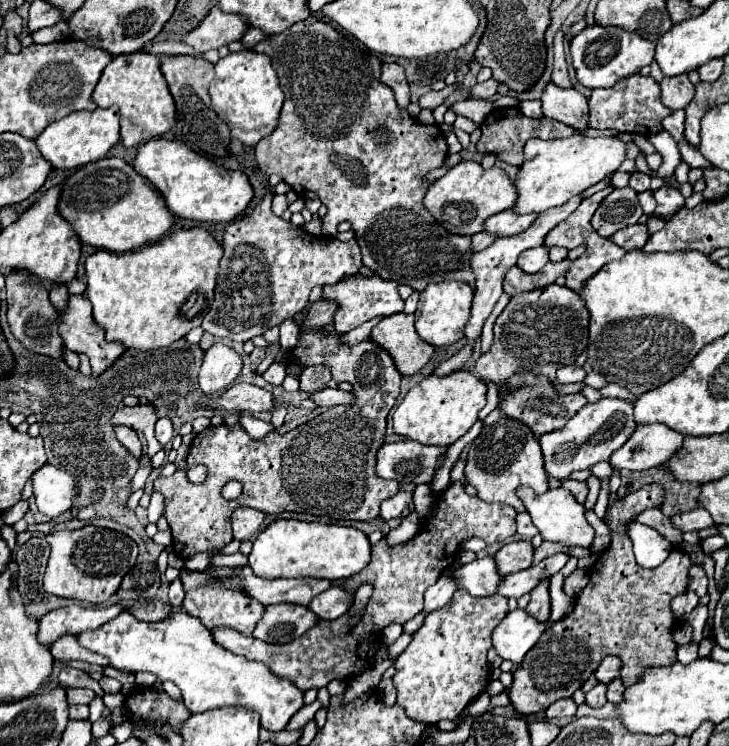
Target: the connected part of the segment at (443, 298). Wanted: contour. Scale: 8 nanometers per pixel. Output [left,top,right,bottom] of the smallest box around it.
[416,281,474,345]

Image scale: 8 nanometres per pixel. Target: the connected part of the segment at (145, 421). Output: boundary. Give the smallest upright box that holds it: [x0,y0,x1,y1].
[112,405,162,457]

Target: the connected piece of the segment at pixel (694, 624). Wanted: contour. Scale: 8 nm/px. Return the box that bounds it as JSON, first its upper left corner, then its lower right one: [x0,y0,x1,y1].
[688,605,708,645]

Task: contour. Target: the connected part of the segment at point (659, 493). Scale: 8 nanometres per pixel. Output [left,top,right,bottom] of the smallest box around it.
[508,483,690,715]

